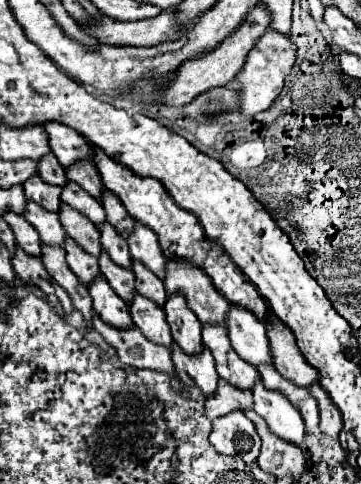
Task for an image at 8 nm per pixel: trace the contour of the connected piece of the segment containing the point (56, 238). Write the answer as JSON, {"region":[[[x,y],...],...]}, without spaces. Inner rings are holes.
{"region":[[[28,200],[24,218],[38,230],[40,240],[44,244],[50,244],[50,246],[62,246],[64,244],[66,232],[62,230],[62,224],[60,224],[56,212],[48,212],[40,204]]]}

